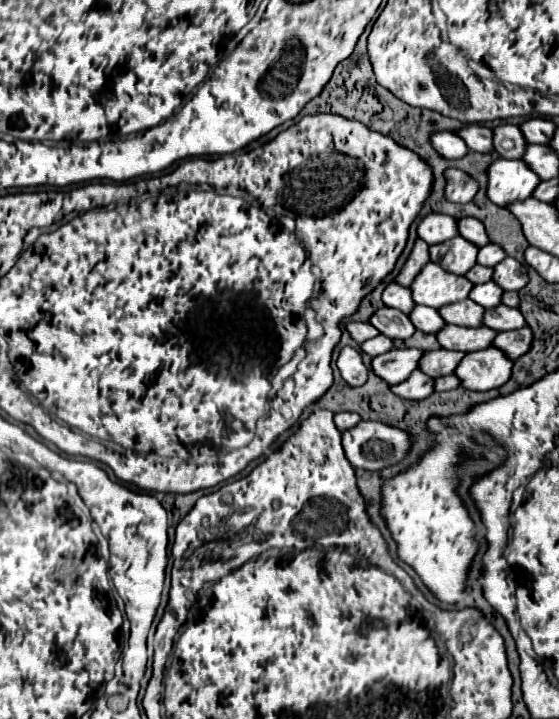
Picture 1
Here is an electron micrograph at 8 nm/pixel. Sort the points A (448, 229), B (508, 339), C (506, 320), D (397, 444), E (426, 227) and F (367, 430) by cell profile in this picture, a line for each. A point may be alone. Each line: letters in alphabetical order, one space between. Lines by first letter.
A E
B
C
D F

